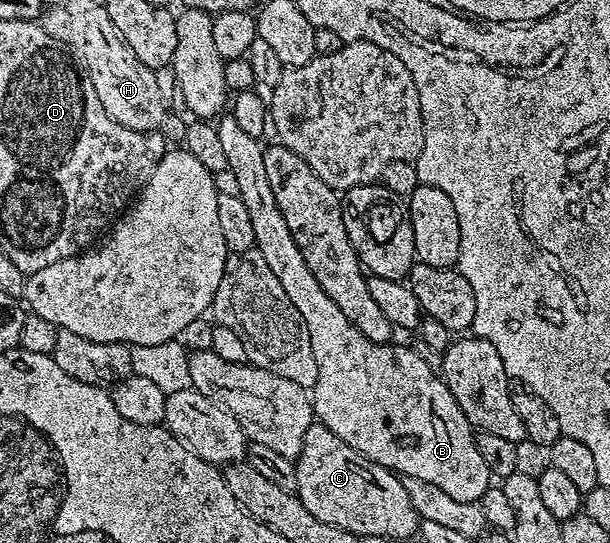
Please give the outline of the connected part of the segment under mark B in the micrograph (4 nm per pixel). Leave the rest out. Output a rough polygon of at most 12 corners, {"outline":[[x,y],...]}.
{"outline":[[216,123],[255,249],[295,304],[316,421],[454,500],[491,485],[427,359],[367,340],[311,276],[266,147]]}

